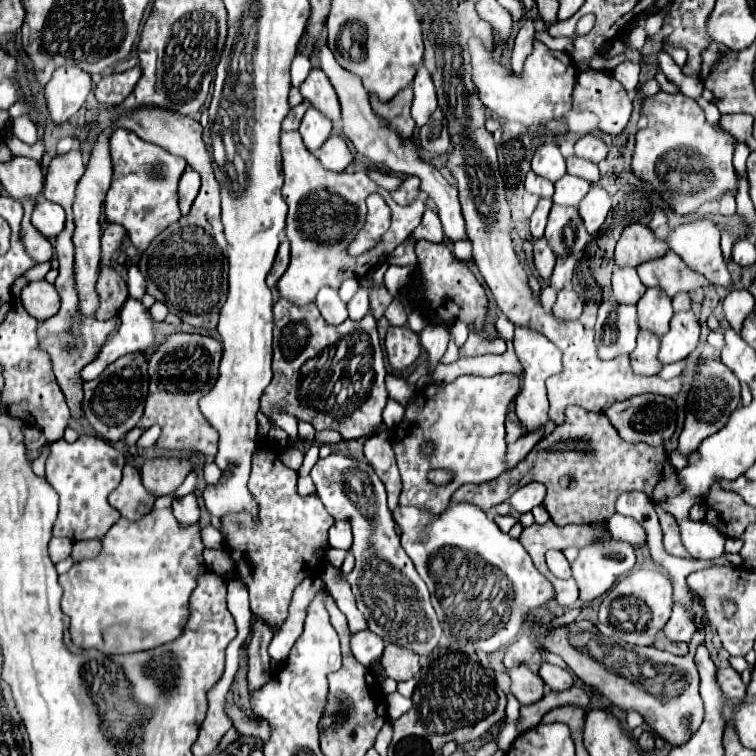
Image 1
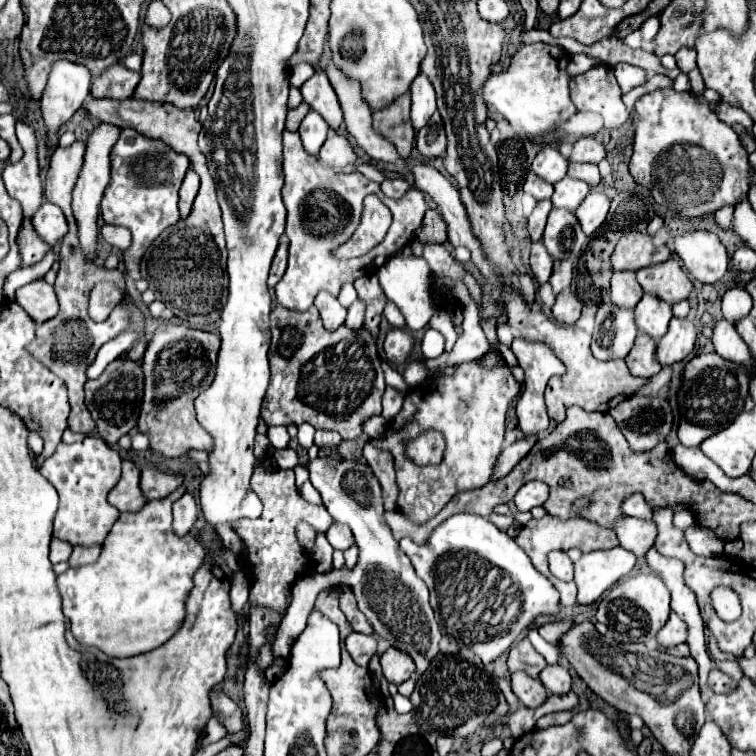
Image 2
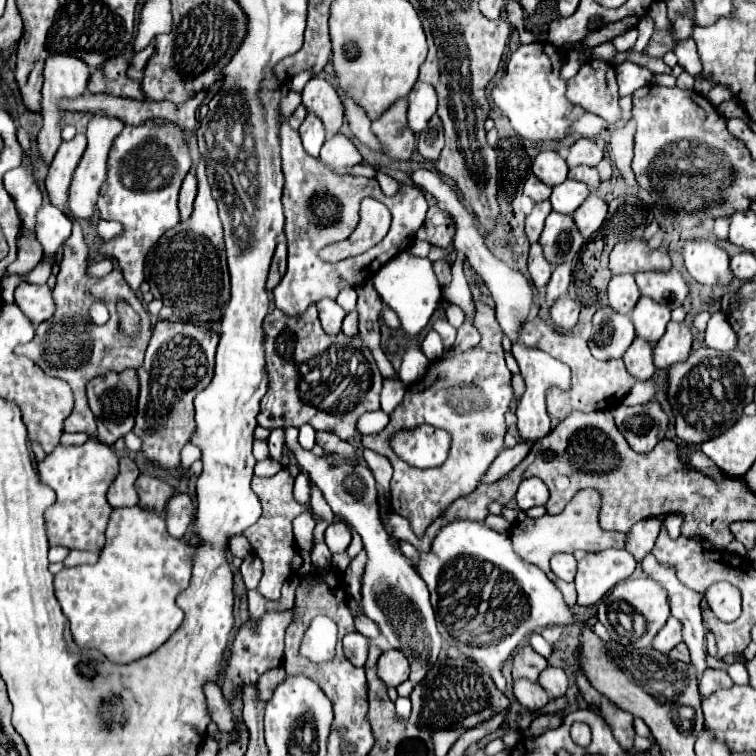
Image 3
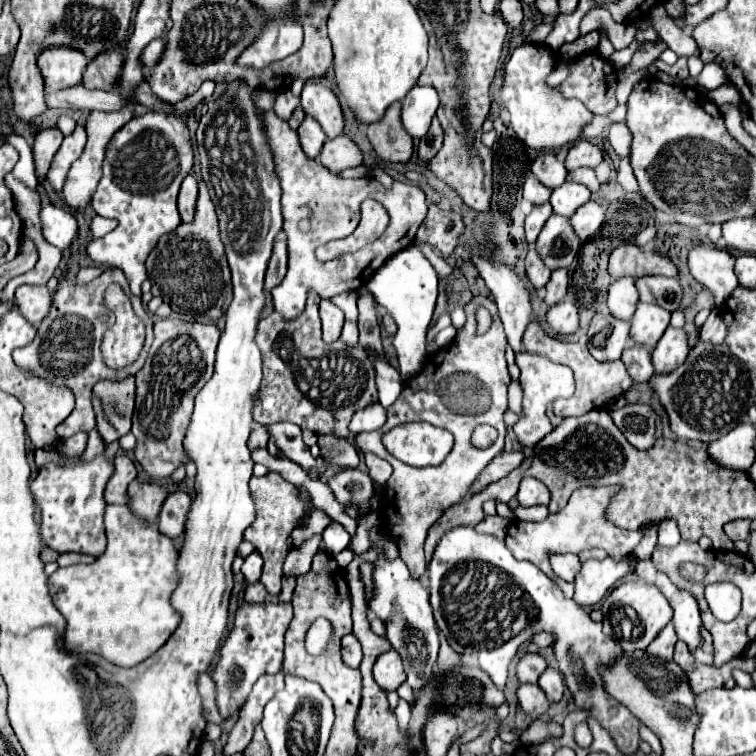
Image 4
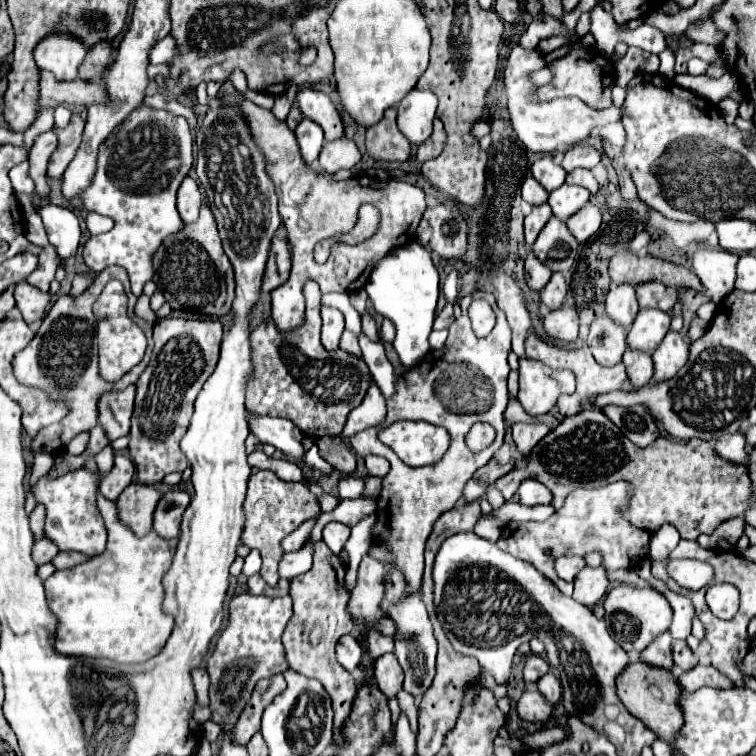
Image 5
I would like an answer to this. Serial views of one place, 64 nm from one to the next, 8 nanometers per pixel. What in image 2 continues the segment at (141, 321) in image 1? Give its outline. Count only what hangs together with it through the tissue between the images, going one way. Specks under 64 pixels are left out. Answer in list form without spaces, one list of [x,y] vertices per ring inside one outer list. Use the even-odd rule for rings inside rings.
[[[126,330],[122,336],[118,336],[118,338],[114,338],[114,340],[106,342],[106,344],[98,350],[96,362],[88,368],[88,378],[98,378],[98,376],[104,372],[104,368],[106,368],[112,360],[116,360],[116,356],[118,356],[120,352],[128,350],[136,340],[138,340],[138,334],[136,334],[134,330]]]

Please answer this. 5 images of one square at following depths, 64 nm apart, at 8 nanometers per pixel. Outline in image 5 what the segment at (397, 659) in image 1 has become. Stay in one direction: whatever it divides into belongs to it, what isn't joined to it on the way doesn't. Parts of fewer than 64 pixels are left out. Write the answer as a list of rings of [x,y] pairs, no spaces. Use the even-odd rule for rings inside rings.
[[[384,654],[376,660],[374,678],[376,678],[376,684],[378,684],[380,692],[384,692],[388,698],[392,698],[400,692],[404,672],[402,672],[402,668],[400,668],[394,654]]]

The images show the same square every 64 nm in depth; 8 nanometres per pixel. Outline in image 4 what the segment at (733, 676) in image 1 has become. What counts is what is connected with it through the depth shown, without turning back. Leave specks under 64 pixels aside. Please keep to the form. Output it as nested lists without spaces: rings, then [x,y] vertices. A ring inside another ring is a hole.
[[[698,664],[686,676],[688,676],[690,690],[694,694],[698,694],[700,690],[708,690],[708,688],[732,688],[732,686],[736,686],[736,682],[732,678],[732,666],[730,664],[724,664],[722,668]]]

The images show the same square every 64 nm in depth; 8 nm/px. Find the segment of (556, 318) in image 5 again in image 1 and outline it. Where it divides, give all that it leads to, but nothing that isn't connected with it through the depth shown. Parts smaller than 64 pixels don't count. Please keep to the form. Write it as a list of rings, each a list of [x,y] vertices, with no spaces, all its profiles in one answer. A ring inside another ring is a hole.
[[[574,290],[558,292],[558,300],[552,308],[552,314],[560,320],[576,320],[582,314],[582,300]]]

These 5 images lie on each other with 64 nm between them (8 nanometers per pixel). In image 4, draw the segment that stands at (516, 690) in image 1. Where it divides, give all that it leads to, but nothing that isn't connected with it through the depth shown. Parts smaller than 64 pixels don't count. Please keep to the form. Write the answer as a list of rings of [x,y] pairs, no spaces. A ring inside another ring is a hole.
[[[522,684],[518,690],[518,702],[520,702],[520,708],[532,718],[544,716],[550,706],[548,698],[538,688],[538,684]]]

